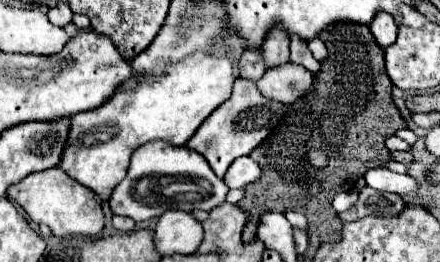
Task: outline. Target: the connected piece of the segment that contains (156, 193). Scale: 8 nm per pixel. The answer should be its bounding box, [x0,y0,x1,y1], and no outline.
[108,142,230,222]

